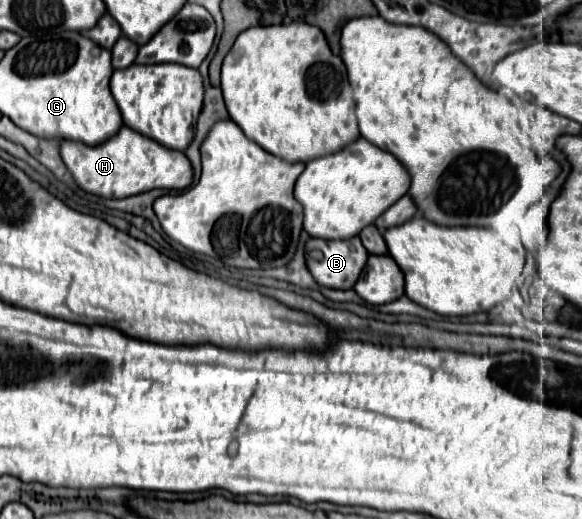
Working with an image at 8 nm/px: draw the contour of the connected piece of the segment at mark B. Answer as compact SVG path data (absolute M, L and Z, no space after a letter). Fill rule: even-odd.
M358 236L348 240L310 238L306 242L306 264L314 280L328 288L348 290L366 266L368 252Z

